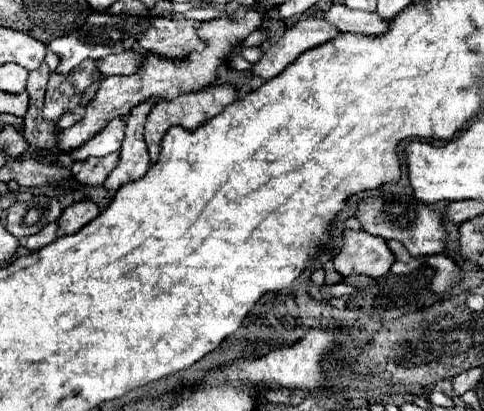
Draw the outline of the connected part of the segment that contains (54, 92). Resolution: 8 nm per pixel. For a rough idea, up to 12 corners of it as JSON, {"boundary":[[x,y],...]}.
{"boundary":[[95,59],[73,73],[51,73],[43,119],[57,123],[81,107],[85,89],[101,81]]}

